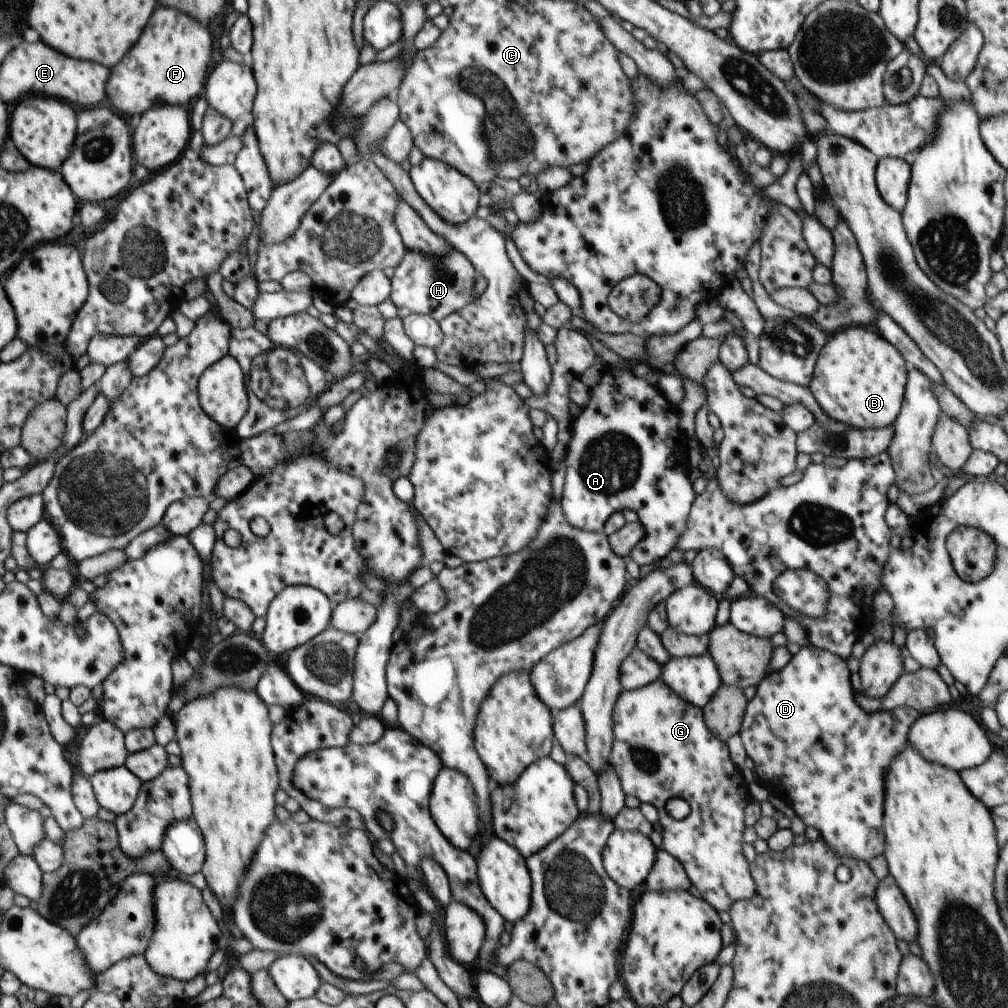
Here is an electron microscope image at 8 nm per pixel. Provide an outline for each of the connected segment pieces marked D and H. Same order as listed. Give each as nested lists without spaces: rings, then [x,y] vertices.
[[[814,645],[802,647],[797,654],[793,654],[790,662],[779,671],[769,672],[766,678],[761,680],[757,686],[756,694],[752,700],[748,701],[745,708],[741,729],[739,730],[747,756],[755,764],[754,772],[757,780],[762,785],[768,787],[772,793],[783,797],[787,804],[792,806],[797,816],[804,824],[816,828],[820,838],[827,842],[830,848],[833,848],[839,855],[852,857],[857,861],[869,862],[874,856],[882,855],[885,845],[885,834],[883,831],[883,814],[885,801],[885,776],[891,762],[907,747],[909,744],[908,731],[912,723],[917,719],[918,712],[909,706],[895,708],[894,710],[880,709],[868,713],[856,703],[854,699],[855,690],[850,685],[850,670],[848,669],[847,659],[835,655],[830,651],[819,649]]]
[[[450,248],[449,252],[440,258],[425,257],[407,250],[401,263],[395,268],[389,297],[398,308],[400,319],[418,313],[430,315],[439,321],[480,298],[473,293],[476,276],[478,272],[474,265],[454,248]]]

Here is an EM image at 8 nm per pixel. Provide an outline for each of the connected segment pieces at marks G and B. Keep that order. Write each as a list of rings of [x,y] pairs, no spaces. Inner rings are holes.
[[[660,678],[643,686],[642,688],[633,691],[622,691],[617,698],[614,710],[613,710],[613,747],[610,753],[608,762],[615,768],[618,776],[621,780],[623,791],[626,795],[636,796],[642,803],[652,803],[659,812],[659,821],[663,826],[662,836],[663,843],[661,848],[668,854],[671,854],[676,860],[680,861],[680,864],[684,867],[688,878],[691,883],[696,886],[696,890],[700,892],[701,897],[707,900],[717,911],[726,910],[736,901],[746,901],[754,896],[756,885],[751,875],[750,865],[744,853],[742,853],[743,839],[742,832],[744,832],[744,808],[748,802],[750,802],[750,792],[745,782],[744,777],[741,774],[740,768],[733,762],[731,754],[729,753],[728,745],[722,742],[717,736],[714,736],[707,728],[705,718],[701,708],[690,704],[689,701],[685,701],[681,696],[678,696],[666,683]],[[674,797],[680,797],[686,800],[690,804],[690,814],[682,820],[676,820],[672,818],[666,810],[666,802]]]
[[[846,326],[820,351],[809,390],[824,414],[835,421],[860,429],[889,427],[903,403],[908,369],[902,353],[882,335],[868,326]]]

